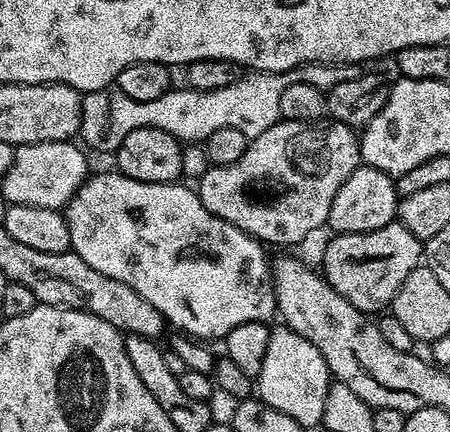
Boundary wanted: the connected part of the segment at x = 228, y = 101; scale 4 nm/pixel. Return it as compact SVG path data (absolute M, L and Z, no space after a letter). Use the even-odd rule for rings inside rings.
M330 63L329 65L299 65L289 73L245 72L230 87L220 87L218 91L198 91L187 87L173 87L168 92L158 95L158 99L135 101L130 95L117 92L116 121L120 125L112 125L112 93L111 88L99 89L93 93L85 93L80 98L82 103L82 119L80 120L79 140L89 150L97 149L100 153L115 154L122 143L126 130L138 127L158 127L158 131L166 131L174 135L181 143L202 143L214 131L221 127L238 127L242 135L254 138L262 135L276 122L281 120L280 100L282 91L290 87L290 83L310 83L322 90L333 89L338 83L347 83L349 79L358 79L362 69L360 65L350 63Z

